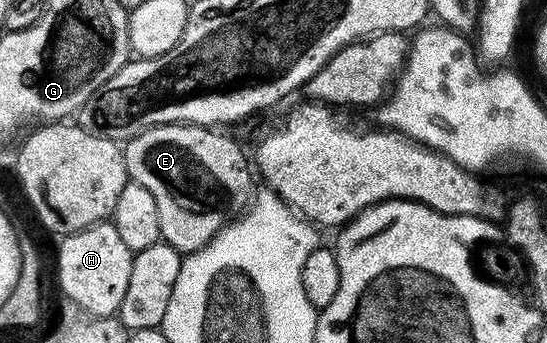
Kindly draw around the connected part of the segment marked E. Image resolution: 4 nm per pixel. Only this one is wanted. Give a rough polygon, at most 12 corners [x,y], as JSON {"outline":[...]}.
{"outline":[[165,124],[128,138],[128,179],[153,192],[184,256],[253,201],[227,132]]}

